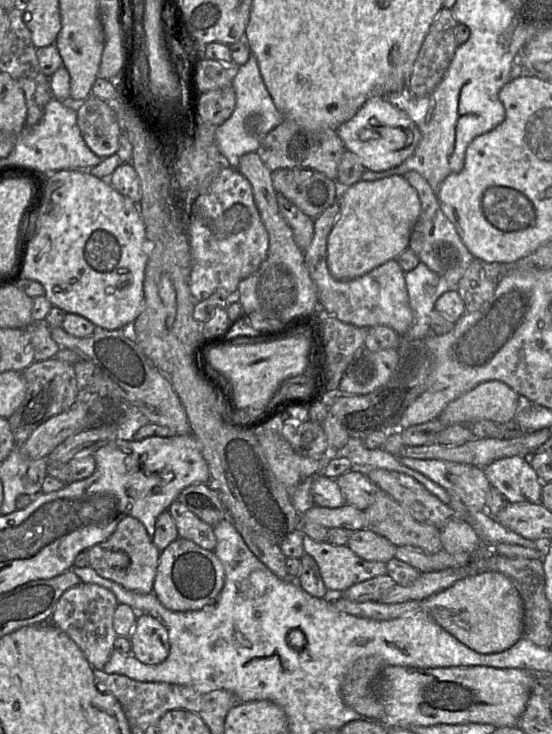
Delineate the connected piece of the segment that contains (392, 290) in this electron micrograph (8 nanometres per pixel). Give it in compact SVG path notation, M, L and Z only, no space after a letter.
M335 201L314 219L314 234L310 245L303 251L304 263L317 288L319 308L341 322L357 327L387 326L404 336L413 322L413 311L405 283L405 272L396 259L389 260L370 272L346 281L332 277L327 266L327 240L340 211Z

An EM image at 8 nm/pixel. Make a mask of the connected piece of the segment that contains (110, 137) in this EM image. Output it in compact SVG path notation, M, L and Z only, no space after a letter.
M91 94L77 111L77 123L87 146L97 156L103 159L117 153L121 127L106 101Z

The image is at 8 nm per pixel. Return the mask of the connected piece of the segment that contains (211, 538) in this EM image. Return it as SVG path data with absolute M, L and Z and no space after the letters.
M174 501L168 508L179 537L193 541L200 547L213 551L216 547L214 527L201 520L186 506Z

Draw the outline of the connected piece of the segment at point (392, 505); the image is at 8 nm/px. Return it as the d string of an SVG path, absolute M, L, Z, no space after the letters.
M378 488L374 502L364 510L366 527L396 547L414 546L433 554L442 549L440 529L414 519L387 492Z

